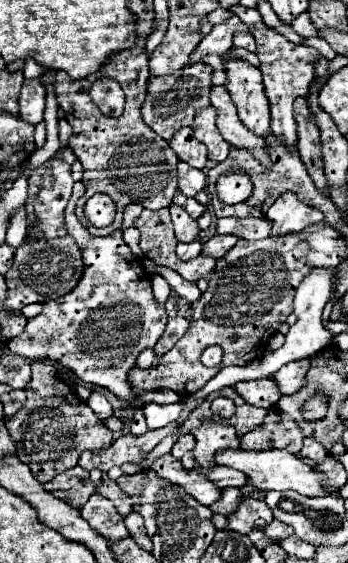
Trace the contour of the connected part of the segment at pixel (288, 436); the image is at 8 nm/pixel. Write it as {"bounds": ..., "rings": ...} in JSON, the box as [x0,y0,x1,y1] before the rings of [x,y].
{"bounds":[240,412,304,454],"rings":[[[280,412],[280,420],[268,416],[264,420],[264,424],[260,424],[258,428],[244,434],[240,438],[240,448],[254,450],[254,452],[280,448],[280,450],[288,450],[290,454],[298,454],[302,448],[304,434],[302,434],[300,426],[284,414],[286,412]]]}

